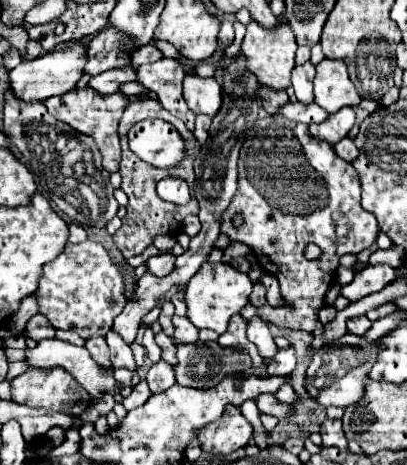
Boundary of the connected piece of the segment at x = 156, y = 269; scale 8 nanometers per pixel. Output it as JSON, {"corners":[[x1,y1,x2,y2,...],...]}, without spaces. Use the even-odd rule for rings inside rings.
{"corners":[[172,253,158,254,158,256,148,258,146,268,148,268,148,272,154,274,154,276,164,276,164,274,172,272,174,260,176,260,176,258,172,256]]}

